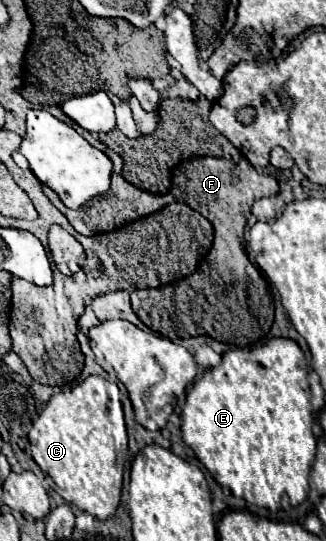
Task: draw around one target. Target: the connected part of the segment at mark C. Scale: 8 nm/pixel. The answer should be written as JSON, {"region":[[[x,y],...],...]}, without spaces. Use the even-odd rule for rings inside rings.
{"region":[[[91,375],[77,385],[67,385],[55,393],[29,431],[31,457],[59,487],[59,495],[105,521],[117,511],[123,482],[123,463],[127,449],[122,394],[117,383]]]}

